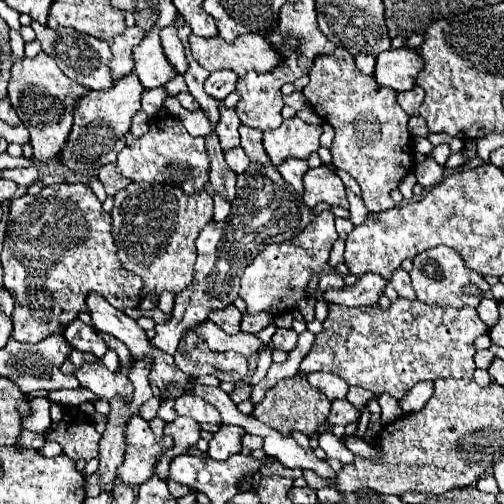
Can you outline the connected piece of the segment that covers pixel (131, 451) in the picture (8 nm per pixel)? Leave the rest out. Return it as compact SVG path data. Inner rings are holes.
M138 414L128 418L128 426L124 430L126 452L124 462L118 466L118 478L130 486L140 486L154 474L156 460L173 446L170 436L164 435L163 440L154 440L154 432L148 422Z

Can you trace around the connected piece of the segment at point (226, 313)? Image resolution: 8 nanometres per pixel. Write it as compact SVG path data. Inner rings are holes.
M226 306L224 310L220 312L212 312L210 314L210 320L216 322L224 332L228 334L238 334L240 332L240 320L242 320L242 314L236 310L236 306Z

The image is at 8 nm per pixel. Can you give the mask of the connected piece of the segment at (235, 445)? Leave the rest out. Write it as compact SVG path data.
M222 426L214 438L210 440L210 450L208 450L208 456L214 458L214 460L226 460L234 454L240 454L242 450L242 444L240 444L240 438L244 436L246 432L240 430L238 426Z

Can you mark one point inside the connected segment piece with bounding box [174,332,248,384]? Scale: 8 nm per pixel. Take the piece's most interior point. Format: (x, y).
(193, 356)

